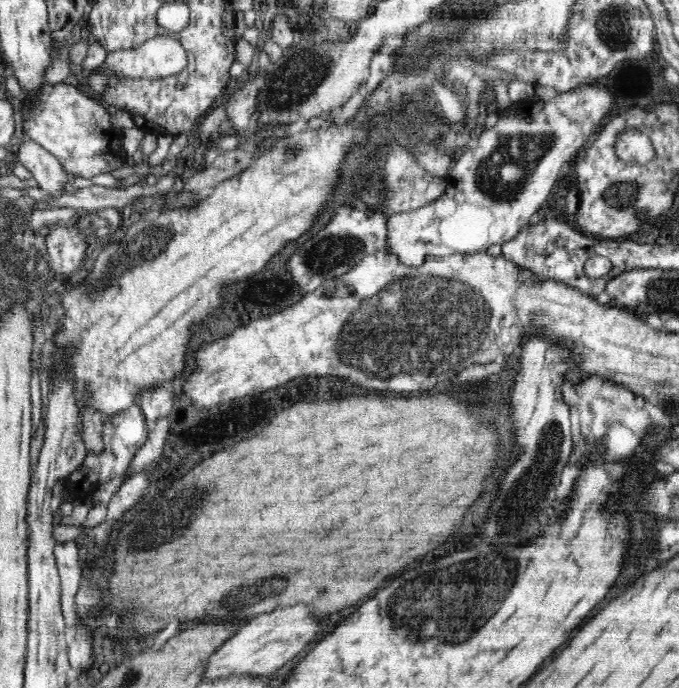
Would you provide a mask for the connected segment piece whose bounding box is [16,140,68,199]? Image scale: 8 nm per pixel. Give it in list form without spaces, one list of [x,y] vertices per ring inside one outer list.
[[[24,140],[16,160],[33,175],[38,188],[52,195],[51,199],[59,199],[66,194],[63,189],[68,183],[68,173],[58,159],[40,144]]]

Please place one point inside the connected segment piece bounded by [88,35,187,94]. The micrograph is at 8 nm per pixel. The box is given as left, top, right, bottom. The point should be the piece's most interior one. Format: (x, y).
(161, 56)

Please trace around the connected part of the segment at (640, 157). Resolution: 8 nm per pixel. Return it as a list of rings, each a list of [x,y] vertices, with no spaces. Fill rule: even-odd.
[[[638,129],[622,131],[617,136],[614,151],[626,164],[646,165],[655,156],[650,137]]]

